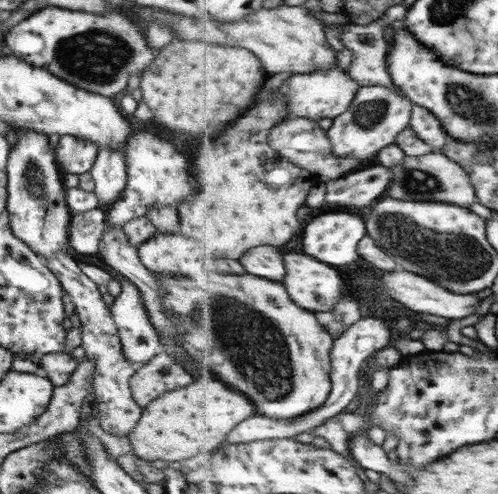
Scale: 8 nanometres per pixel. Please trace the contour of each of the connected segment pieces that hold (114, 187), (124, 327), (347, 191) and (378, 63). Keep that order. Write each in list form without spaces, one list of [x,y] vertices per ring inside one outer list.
[[[98,148],[87,174],[94,183],[91,194],[97,198],[97,209],[113,205],[126,185],[124,158],[111,148]]]
[[[107,272],[107,274],[120,285],[120,293],[114,297],[114,301],[110,306],[110,313],[118,332],[122,355],[132,366],[142,366],[162,351],[163,346],[160,343],[160,338],[157,336],[154,326],[149,322],[140,292],[135,288],[135,285],[115,272]]]
[[[373,166],[347,178],[327,182],[327,202],[335,206],[373,206],[381,196],[386,196],[391,178],[393,174],[385,166]]]
[[[398,4],[392,6],[381,19],[374,23],[356,25],[355,23],[350,22],[349,24],[345,24],[342,28],[340,40],[347,49],[353,51],[354,55],[354,59],[348,69],[361,87],[385,85],[396,88],[401,93],[401,90],[393,82],[386,63],[387,53],[390,48],[388,42],[385,42],[385,24],[390,24],[391,22],[395,22],[395,20],[404,20],[409,9],[410,7],[406,4]]]

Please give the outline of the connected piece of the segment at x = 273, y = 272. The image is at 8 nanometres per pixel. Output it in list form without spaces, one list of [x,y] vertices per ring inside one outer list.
[[[269,245],[259,246],[247,252],[240,261],[243,262],[248,274],[283,283],[286,268],[283,264],[283,252],[277,250],[280,249]]]

